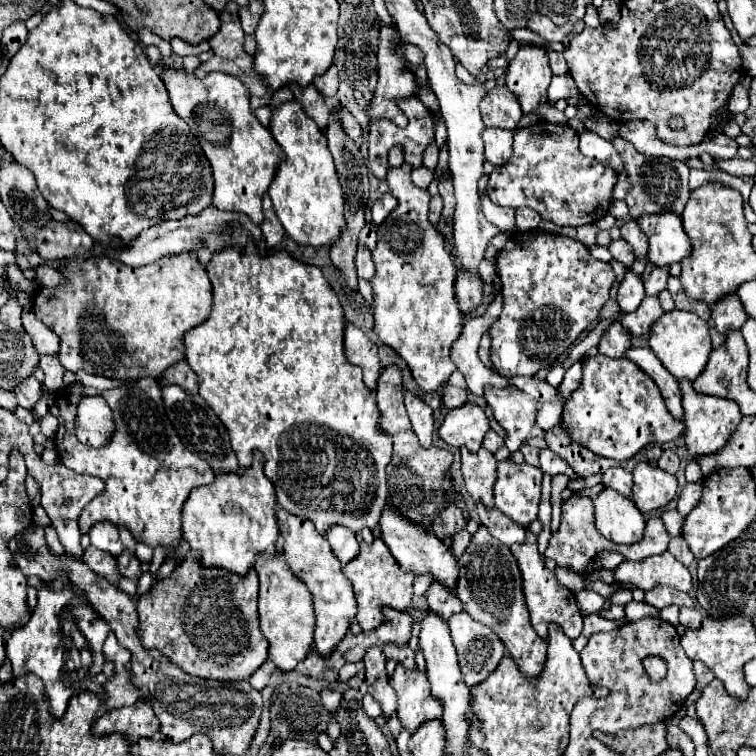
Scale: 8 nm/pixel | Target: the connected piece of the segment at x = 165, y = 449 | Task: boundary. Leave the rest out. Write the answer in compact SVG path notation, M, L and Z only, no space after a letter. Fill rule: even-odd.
M145 376L137 380L123 380L119 388L111 390L71 384L55 392L55 404L59 408L59 430L55 436L59 462L79 474L97 476L105 482L105 494L93 498L93 502L89 502L89 506L81 512L81 532L87 534L93 524L107 520L115 526L127 526L135 540L141 540L151 548L163 544L169 550L179 550L181 508L189 492L195 486L211 484L215 474L207 462L197 458L191 450L185 450L181 438L177 438L177 432L165 414L161 384L157 378ZM93 394L107 400L115 418L115 430L109 436L109 442L101 448L85 446L73 434L73 410L83 396Z

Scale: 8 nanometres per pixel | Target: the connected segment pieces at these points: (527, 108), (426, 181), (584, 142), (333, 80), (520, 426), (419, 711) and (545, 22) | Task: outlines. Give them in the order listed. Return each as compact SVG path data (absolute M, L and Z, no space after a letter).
M523 44L519 48L505 74L507 88L517 96L525 114L535 112L537 106L547 100L551 76L547 50L533 44Z
M419 166L419 168L415 168L413 174L411 174L413 184L419 186L419 188L427 188L433 178L435 178L435 170L431 170L431 168L427 168L427 166Z
M581 132L579 134L581 142L579 142L579 150L591 158L591 160L597 160L599 164L605 164L613 170L617 170L617 174L623 170L623 162L621 162L621 156L619 152L613 148L613 144L609 140L603 140L601 136L597 136L595 132Z
M333 64L325 74L321 74L321 78L313 78L313 84L317 86L317 90L329 98L329 96L335 96L337 94L337 88L339 88L339 78L337 78L337 66Z
M487 388L485 400L493 410L493 418L505 430L505 446L519 450L529 438L543 436L535 424L537 400L517 388Z
M397 666L389 682L397 692L397 716L407 730L415 732L423 722L441 718L441 702L429 694L425 670Z
M535 12L533 18L529 18L527 22L527 28L537 32L541 38L553 42L553 40L565 40L565 36L569 32L573 32L573 26L557 26L551 22L551 18L547 18L545 14L539 14Z

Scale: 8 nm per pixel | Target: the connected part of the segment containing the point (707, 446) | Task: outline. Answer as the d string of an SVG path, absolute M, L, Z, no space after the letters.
M679 378L677 382L681 384L681 404L685 406L685 442L689 452L697 458L701 454L711 454L721 450L743 418L739 406L729 398L697 394L693 390L693 382L689 382L687 378Z

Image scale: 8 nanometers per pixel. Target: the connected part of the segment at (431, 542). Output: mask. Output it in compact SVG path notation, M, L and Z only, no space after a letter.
M387 504L385 510L381 512L379 526L381 526L381 540L389 546L391 554L399 562L401 570L415 572L415 574L429 572L429 574L435 576L435 580L447 584L449 588L455 588L455 582L457 582L457 576L459 576L457 560L451 554L451 550L433 532L425 530L423 526L417 526L415 522L409 522L407 518L401 518L401 514L397 514L397 508L391 506L391 504Z

